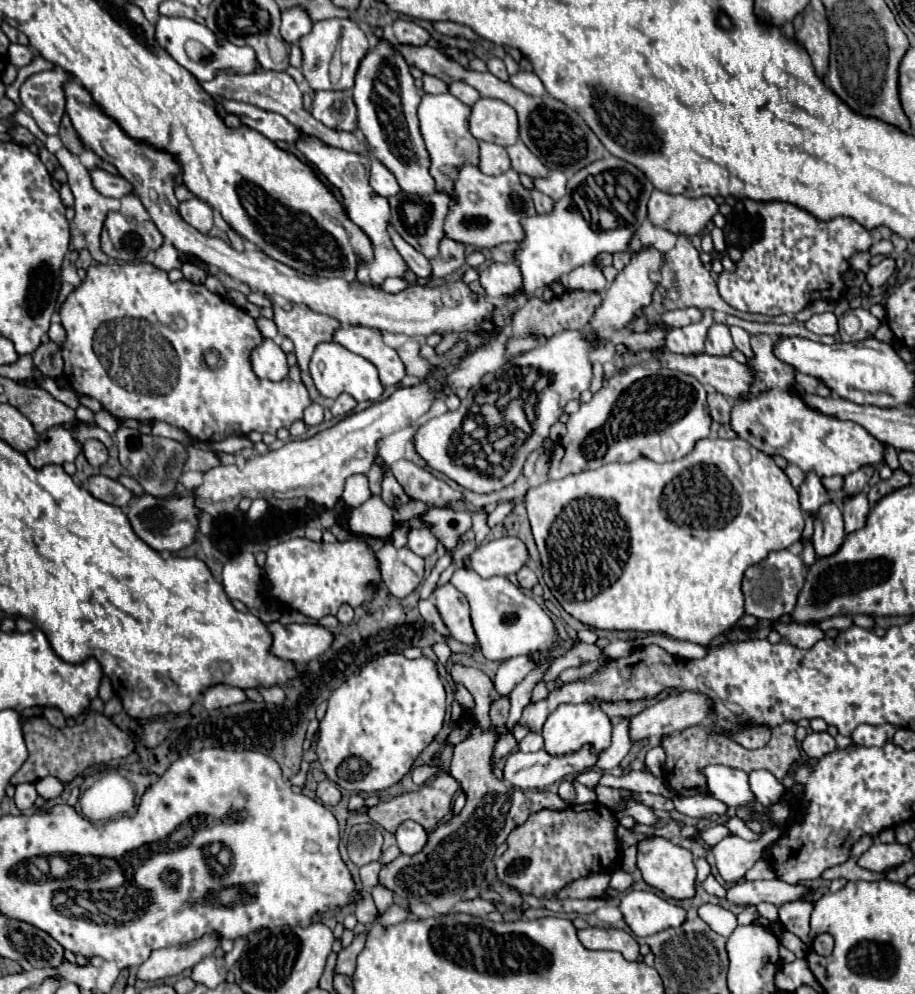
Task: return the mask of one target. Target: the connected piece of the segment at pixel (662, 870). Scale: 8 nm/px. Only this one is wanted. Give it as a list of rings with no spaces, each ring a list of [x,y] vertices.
[[[652,836],[644,838],[636,844],[638,848],[638,860],[636,866],[642,872],[642,878],[652,888],[664,892],[668,898],[682,900],[694,896],[694,880],[696,880],[696,868],[692,864],[692,852],[666,840],[664,836]]]

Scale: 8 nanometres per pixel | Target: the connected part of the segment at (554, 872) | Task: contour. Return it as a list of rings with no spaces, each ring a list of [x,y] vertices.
[[[600,802],[578,804],[566,810],[542,810],[508,836],[508,850],[494,862],[496,876],[522,894],[554,898],[564,884],[592,872],[614,872],[618,844],[614,836],[616,818]]]

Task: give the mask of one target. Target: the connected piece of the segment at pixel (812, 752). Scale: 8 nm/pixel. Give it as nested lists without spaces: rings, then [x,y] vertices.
[[[810,732],[802,740],[802,750],[814,760],[828,754],[828,752],[832,752],[834,748],[836,748],[836,740],[828,732]]]

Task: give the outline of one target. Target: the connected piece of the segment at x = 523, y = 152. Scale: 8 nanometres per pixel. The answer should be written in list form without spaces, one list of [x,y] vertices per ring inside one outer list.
[[[516,142],[512,146],[506,146],[508,156],[512,160],[512,168],[520,174],[526,174],[530,178],[540,178],[546,176],[548,170],[546,166],[524,146],[524,142]]]

